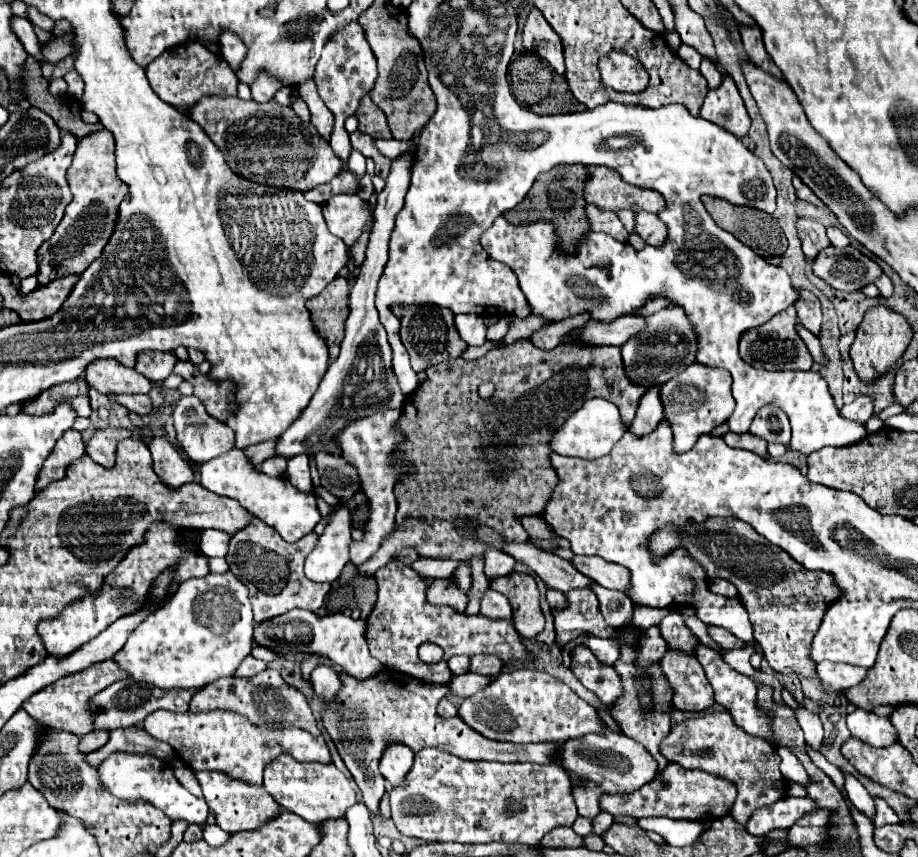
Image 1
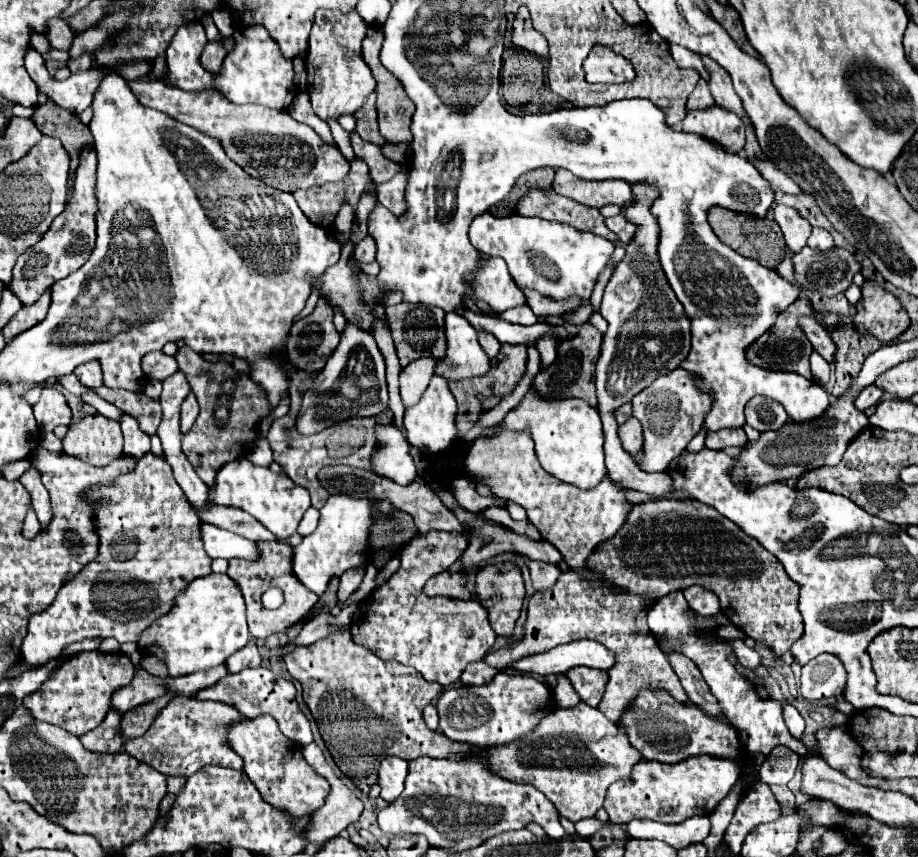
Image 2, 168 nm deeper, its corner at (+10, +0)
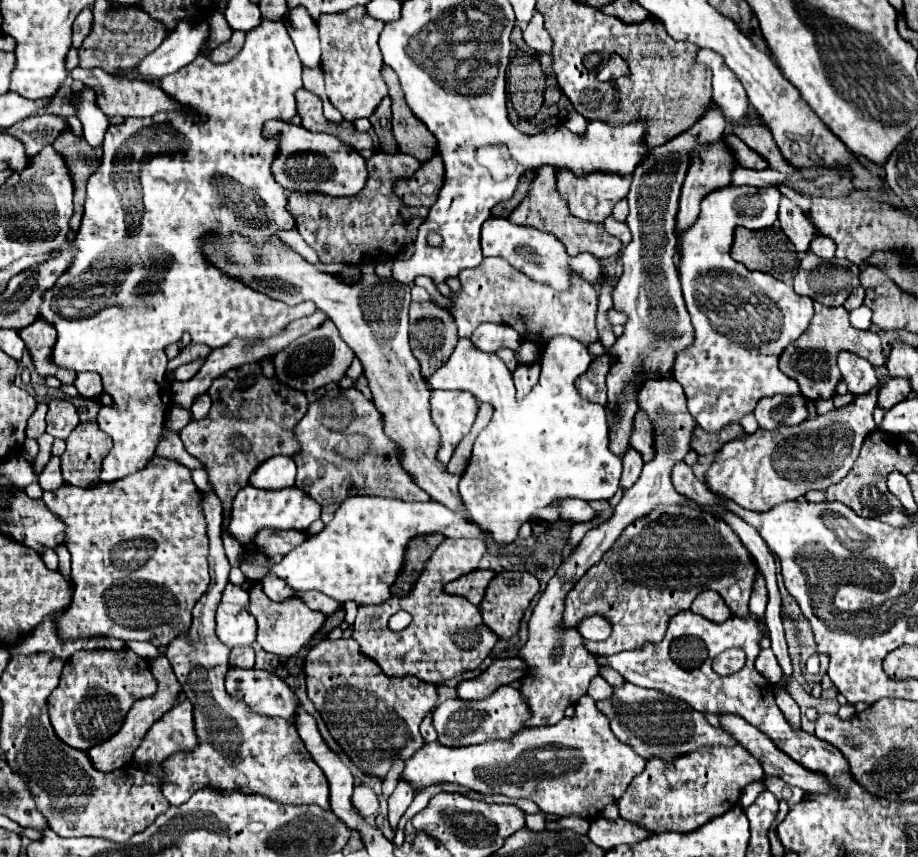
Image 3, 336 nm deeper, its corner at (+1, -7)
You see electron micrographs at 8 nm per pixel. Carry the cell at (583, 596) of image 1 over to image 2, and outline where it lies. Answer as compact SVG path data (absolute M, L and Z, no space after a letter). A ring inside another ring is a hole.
M660 498L660 500L646 500L634 504L632 512L628 514L628 520L624 522L624 528L620 528L620 532L616 532L612 540L604 540L604 544L600 544L600 548L592 552L592 556L588 558L588 568L596 568L596 572L604 572L604 580L608 578L608 584L614 584L616 588L620 586L628 588L628 592L620 592L620 594L608 592L604 584L588 584L588 580L580 580L580 576L576 576L574 570L562 572L552 588L538 590L530 598L528 618L524 624L524 638L518 644L490 652L484 660L490 666L506 668L524 656L542 654L558 644L566 644L582 638L596 640L616 656L616 666L608 670L610 680L606 686L606 694L598 706L598 710L614 724L620 722L622 714L628 710L630 700L642 688L668 690L676 700L680 702L688 700L676 672L668 664L668 658L658 648L658 642L654 634L648 632L648 624L646 624L648 608L652 608L656 600L660 600L662 596L674 590L684 590L692 584L700 584L712 590L720 598L724 616L734 626L740 626L750 638L754 638L756 644L766 644L774 652L774 656L782 656L784 652L788 652L804 630L798 612L798 586L784 574L784 568L776 560L776 556L764 550L752 536L742 532L734 522L724 518L712 506L700 504L696 500Z

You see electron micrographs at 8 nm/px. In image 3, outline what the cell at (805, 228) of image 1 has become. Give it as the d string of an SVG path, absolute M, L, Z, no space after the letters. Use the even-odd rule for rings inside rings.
M781 197L781 205L779 205L779 221L781 221L781 229L785 231L785 235L791 239L791 243L795 245L797 253L803 255L809 249L809 243L813 239L813 225L811 221L803 215L803 211L787 197Z

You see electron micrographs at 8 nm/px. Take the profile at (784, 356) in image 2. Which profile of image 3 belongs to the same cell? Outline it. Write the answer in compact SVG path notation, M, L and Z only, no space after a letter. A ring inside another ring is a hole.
M815 303L815 315L807 327L807 331L793 341L779 357L779 369L795 379L801 387L801 391L809 399L829 399L835 395L835 385L841 379L839 367L837 367L837 351L851 351L859 357L865 357L871 365L881 367L885 365L883 349L879 335L873 331L861 331L853 329L849 323L849 313L845 307L825 307L821 303Z

